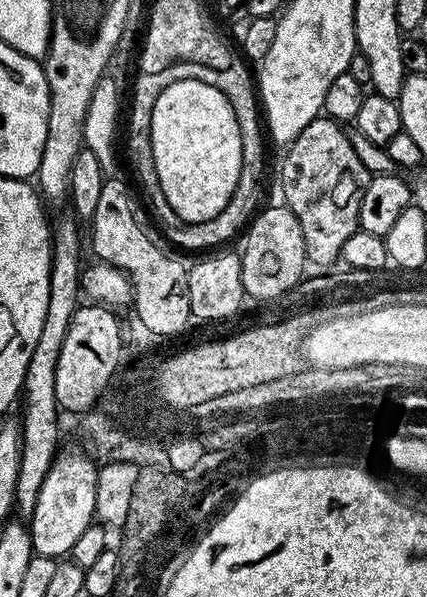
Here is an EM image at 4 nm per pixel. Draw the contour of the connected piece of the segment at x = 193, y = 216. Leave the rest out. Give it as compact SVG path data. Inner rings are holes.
M180 76L171 82L159 95L154 95L149 106L149 141L152 144L153 162L156 165L160 193L168 201L174 217L183 224L198 224L213 220L229 204L229 196L239 183L241 172L245 169L245 151L241 146L241 132L238 131L235 107L231 99L217 88L203 84L200 80Z

